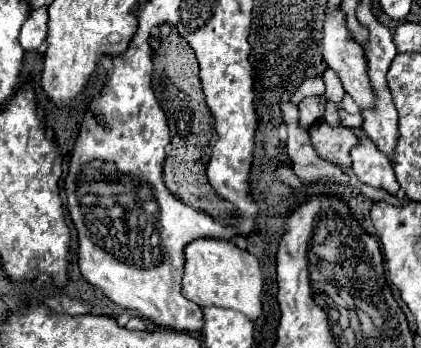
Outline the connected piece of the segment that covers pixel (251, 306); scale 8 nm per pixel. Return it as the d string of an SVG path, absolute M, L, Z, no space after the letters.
M194 240L186 246L182 292L188 300L206 308L208 304L238 310L250 320L262 314L262 272L260 262L246 250L226 240Z

